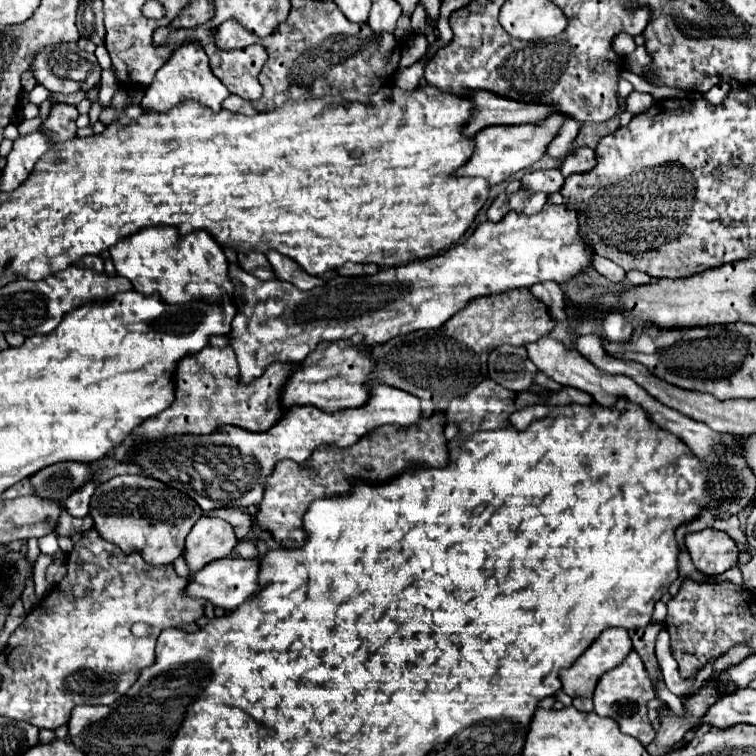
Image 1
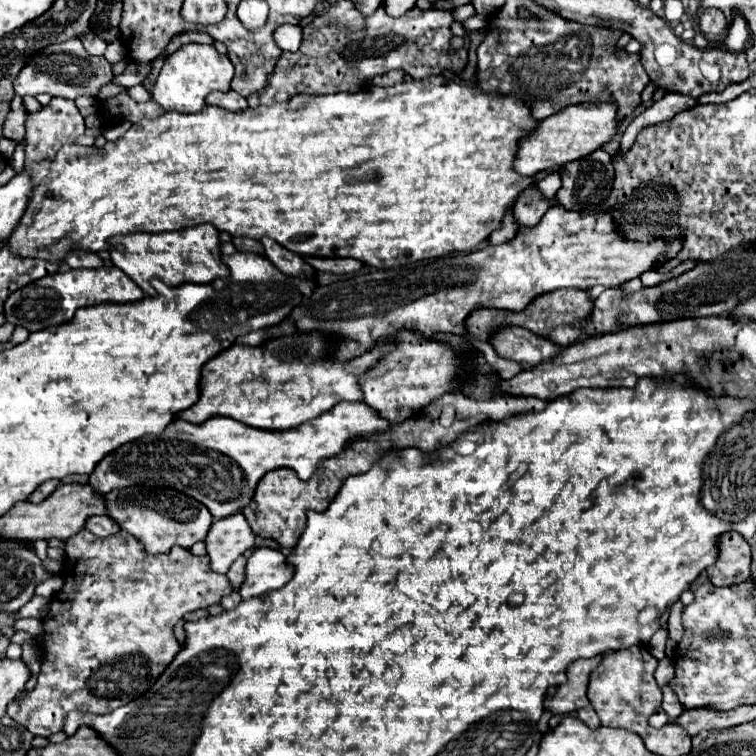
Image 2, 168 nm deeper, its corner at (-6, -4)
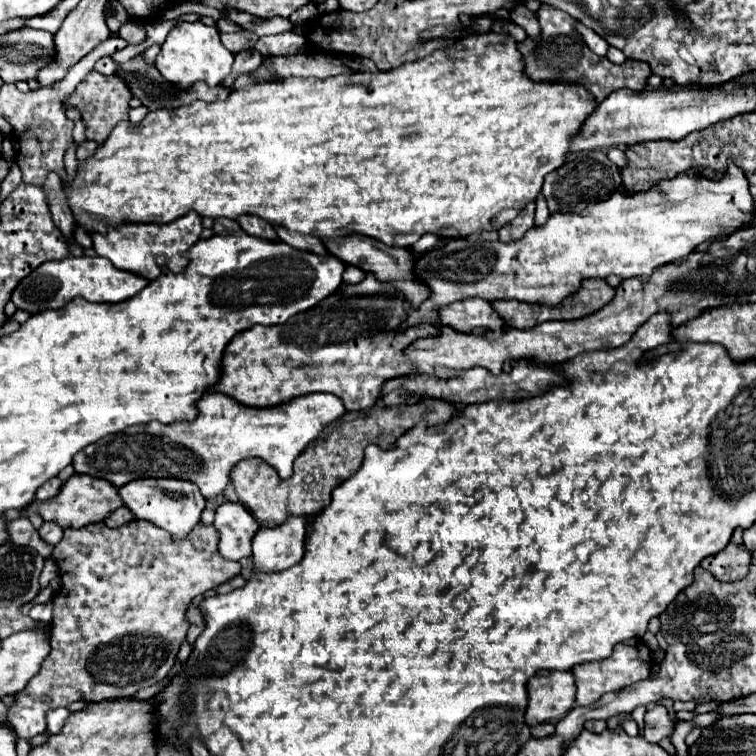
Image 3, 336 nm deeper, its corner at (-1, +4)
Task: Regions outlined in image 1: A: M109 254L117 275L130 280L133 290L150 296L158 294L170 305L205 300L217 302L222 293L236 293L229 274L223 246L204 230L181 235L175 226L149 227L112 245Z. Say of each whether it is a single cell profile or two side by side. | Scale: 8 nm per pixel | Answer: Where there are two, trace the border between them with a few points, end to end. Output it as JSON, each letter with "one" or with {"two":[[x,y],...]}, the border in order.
{"A":"one"}

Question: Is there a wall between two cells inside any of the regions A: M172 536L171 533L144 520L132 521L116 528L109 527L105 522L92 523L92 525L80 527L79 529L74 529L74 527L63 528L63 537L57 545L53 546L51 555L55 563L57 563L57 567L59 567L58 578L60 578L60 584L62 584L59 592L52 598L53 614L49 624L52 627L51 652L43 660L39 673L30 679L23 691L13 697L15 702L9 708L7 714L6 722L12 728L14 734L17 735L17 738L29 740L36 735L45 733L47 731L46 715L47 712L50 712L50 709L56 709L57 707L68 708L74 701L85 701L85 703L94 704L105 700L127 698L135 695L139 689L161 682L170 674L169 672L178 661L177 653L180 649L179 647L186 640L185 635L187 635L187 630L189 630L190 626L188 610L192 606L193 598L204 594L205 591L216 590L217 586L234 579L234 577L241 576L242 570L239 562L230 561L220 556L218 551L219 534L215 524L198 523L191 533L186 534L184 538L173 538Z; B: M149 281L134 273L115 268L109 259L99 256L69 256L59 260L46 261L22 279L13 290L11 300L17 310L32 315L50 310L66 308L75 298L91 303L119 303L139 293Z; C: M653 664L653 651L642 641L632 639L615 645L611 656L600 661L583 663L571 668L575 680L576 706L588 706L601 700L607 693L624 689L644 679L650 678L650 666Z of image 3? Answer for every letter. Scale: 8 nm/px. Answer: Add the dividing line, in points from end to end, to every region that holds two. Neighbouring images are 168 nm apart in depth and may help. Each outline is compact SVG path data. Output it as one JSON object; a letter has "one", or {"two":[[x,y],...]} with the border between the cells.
{"A":"one","B":"one","C":"one"}

